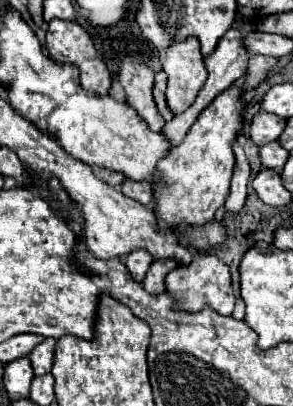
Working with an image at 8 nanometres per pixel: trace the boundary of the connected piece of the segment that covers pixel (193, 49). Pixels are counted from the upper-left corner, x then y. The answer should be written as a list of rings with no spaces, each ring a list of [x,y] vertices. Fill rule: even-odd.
[[[186,37],[182,41],[172,41],[170,49],[166,49],[162,67],[168,75],[168,107],[172,113],[182,113],[182,109],[188,109],[190,103],[194,103],[194,97],[208,77],[198,39]]]

